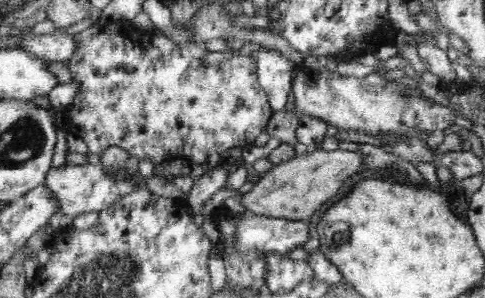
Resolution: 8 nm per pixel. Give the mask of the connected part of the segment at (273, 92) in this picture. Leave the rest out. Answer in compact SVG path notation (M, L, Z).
M259 49L256 58L259 85L265 90L272 111L281 111L291 91L296 63L283 56L279 50Z

